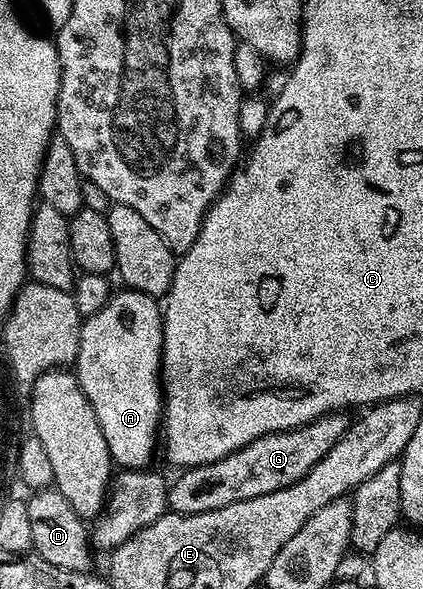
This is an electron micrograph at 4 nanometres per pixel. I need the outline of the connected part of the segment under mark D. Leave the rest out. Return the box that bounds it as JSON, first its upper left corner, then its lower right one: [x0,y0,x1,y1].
[25,488,94,573]

